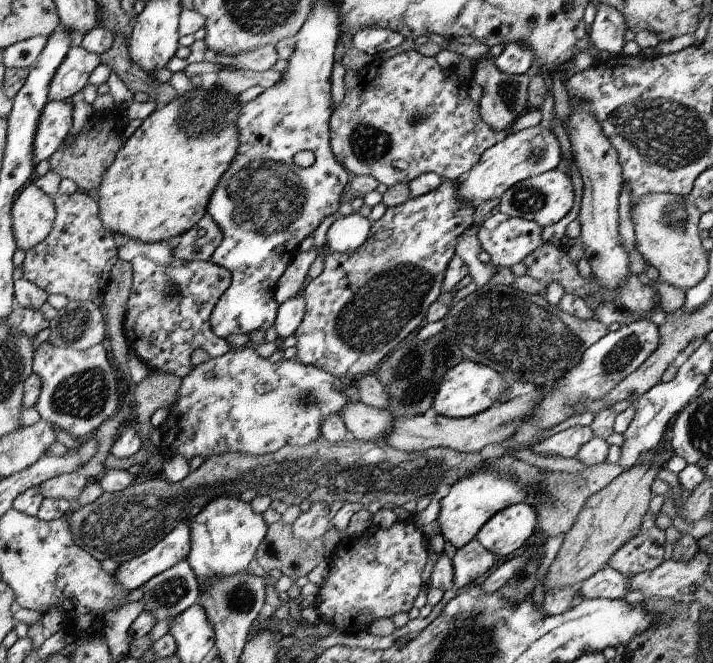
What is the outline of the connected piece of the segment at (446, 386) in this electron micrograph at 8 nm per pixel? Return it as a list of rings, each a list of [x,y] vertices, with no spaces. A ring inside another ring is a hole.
[[[463,360],[444,374],[442,384],[434,396],[432,409],[436,414],[447,418],[472,417],[491,408],[499,398],[508,394],[509,391],[510,386],[499,373],[496,373],[496,370],[472,360]]]

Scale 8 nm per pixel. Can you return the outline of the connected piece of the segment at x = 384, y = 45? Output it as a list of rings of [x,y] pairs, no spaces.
[[[364,26],[354,34],[352,43],[358,51],[376,55],[378,52],[386,52],[400,46],[405,38],[400,32],[390,28]]]

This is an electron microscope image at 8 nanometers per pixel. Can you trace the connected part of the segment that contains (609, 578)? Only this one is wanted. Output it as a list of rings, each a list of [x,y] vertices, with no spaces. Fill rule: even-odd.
[[[606,567],[578,584],[576,590],[579,591],[579,596],[582,599],[614,600],[624,598],[629,593],[628,577]]]

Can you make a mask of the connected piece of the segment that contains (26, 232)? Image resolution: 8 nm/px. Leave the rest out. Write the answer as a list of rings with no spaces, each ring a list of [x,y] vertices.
[[[35,184],[26,186],[18,194],[11,209],[16,250],[28,252],[50,236],[55,228],[54,216],[58,216],[54,204],[52,198]]]

